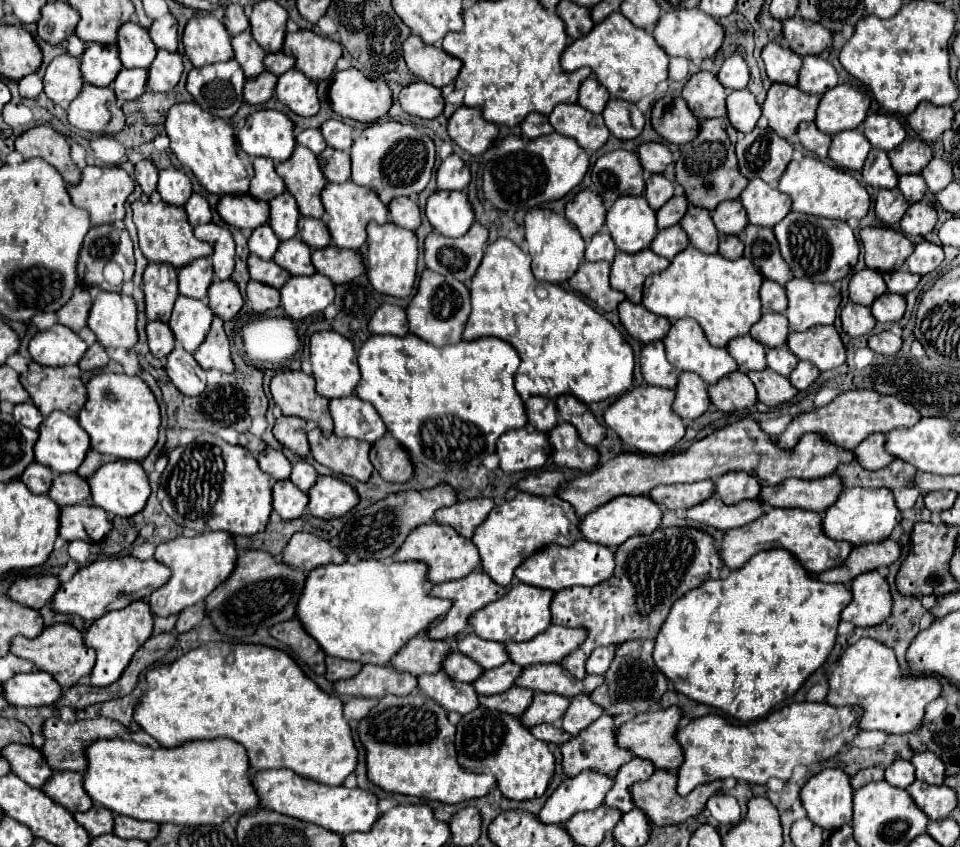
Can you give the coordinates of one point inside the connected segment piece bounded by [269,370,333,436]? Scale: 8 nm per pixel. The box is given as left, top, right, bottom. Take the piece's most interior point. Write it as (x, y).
(294, 392)

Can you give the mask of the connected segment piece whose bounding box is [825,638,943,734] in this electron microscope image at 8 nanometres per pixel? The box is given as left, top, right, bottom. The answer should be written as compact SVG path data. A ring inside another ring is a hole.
M861 638L849 646L839 666L827 674L829 694L827 700L833 706L859 704L865 714L859 722L865 730L885 730L889 734L907 734L923 726L925 706L941 696L941 682L935 676L903 676L893 648L873 638Z

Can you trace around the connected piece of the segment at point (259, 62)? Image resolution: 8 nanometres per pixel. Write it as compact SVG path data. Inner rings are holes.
M249 30L233 36L233 50L235 50L235 60L241 64L247 78L253 78L265 70L263 68L265 52L263 48L259 48L259 44L255 44Z

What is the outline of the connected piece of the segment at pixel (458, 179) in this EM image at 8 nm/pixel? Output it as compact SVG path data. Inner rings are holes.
M451 154L449 158L445 158L437 168L439 190L463 190L469 184L469 180L471 180L471 172L457 154Z

